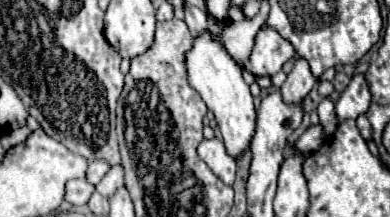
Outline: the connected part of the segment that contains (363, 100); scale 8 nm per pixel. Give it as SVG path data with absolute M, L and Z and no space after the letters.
M354 74L350 84L340 92L340 98L338 98L336 108L334 108L338 124L364 114L366 108L370 106L370 98L372 98L372 94L370 94L366 76L364 74Z

